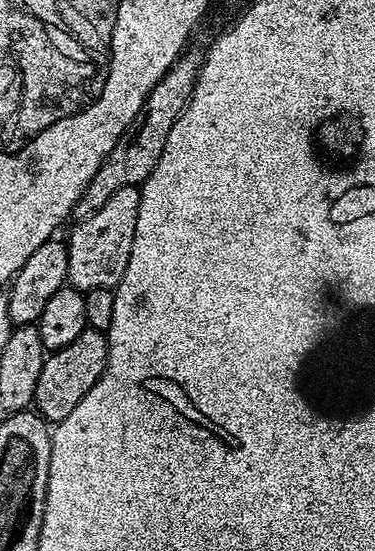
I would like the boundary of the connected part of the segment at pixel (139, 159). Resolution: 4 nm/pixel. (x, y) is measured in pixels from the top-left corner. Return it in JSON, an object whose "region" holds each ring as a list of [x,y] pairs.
{"region":[[[191,50],[176,59],[176,63],[164,73],[162,80],[158,80],[150,96],[146,96],[138,116],[134,116],[130,128],[122,132],[118,144],[110,148],[98,172],[94,172],[94,180],[90,180],[86,192],[82,192],[78,204],[72,210],[73,219],[79,220],[98,212],[98,208],[102,208],[106,200],[114,196],[114,192],[131,186],[139,187],[148,179],[150,172],[154,172],[154,164],[158,164],[158,156],[162,156],[162,148],[166,148],[166,136],[170,136],[170,128],[174,128],[178,116],[182,116],[186,104],[192,99],[196,77],[200,74],[201,51]]]}

